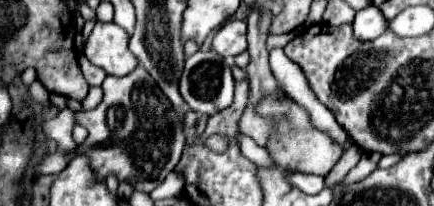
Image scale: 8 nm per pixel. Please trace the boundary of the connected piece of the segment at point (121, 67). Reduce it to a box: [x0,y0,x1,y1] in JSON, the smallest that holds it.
[85,22,139,76]

